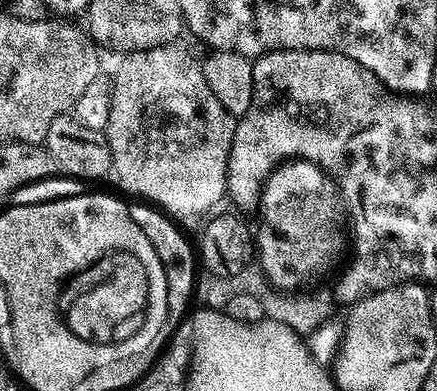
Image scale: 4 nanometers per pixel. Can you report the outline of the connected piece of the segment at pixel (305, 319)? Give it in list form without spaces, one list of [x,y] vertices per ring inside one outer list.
[[[254,262],[246,265],[233,276],[212,277],[207,274],[201,275],[198,285],[195,287],[195,295],[199,303],[207,309],[225,309],[229,299],[239,293],[256,296],[256,300],[259,300],[260,304],[263,305],[269,321],[284,324],[285,327],[292,328],[297,334],[303,336],[311,334],[320,323],[329,321],[335,315],[333,312],[334,306],[336,307],[336,294],[331,287],[330,289],[324,288],[310,296],[306,295],[310,294],[306,292],[300,295],[288,295],[283,291],[276,291],[267,280],[261,266]]]

